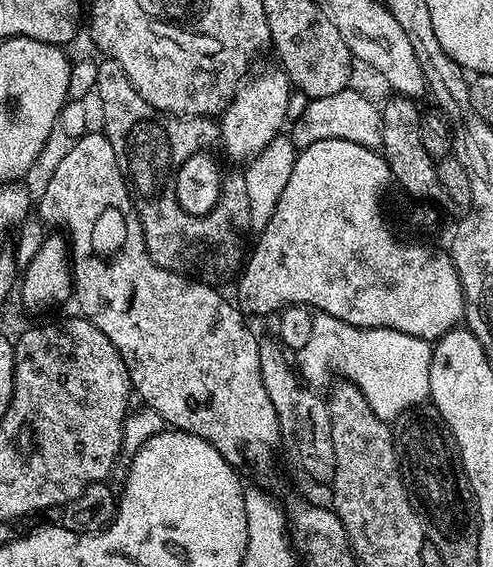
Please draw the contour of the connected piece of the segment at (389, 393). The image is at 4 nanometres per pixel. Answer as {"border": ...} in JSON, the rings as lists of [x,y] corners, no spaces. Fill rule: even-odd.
{"border":[[[314,313],[312,323],[312,336],[308,343],[296,353],[296,369],[301,380],[306,381],[307,386],[322,387],[331,384],[330,376],[333,373],[342,372],[341,376],[354,385],[368,399],[372,411],[381,421],[393,423],[406,410],[421,405],[430,395],[430,368],[432,367],[432,355],[434,350],[431,342],[420,339],[416,335],[404,335],[404,331],[395,329],[365,329],[344,323],[327,313]]]}

